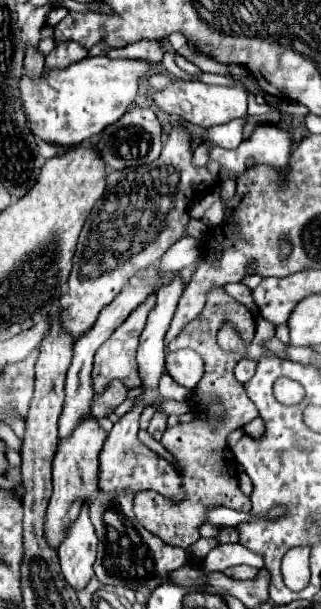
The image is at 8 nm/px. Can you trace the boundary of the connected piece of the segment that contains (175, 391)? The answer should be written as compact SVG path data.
M168 374L162 376L162 380L160 380L160 396L162 396L164 400L180 400L180 402L184 402L184 400L190 398L190 394L192 394L190 390L174 384Z

